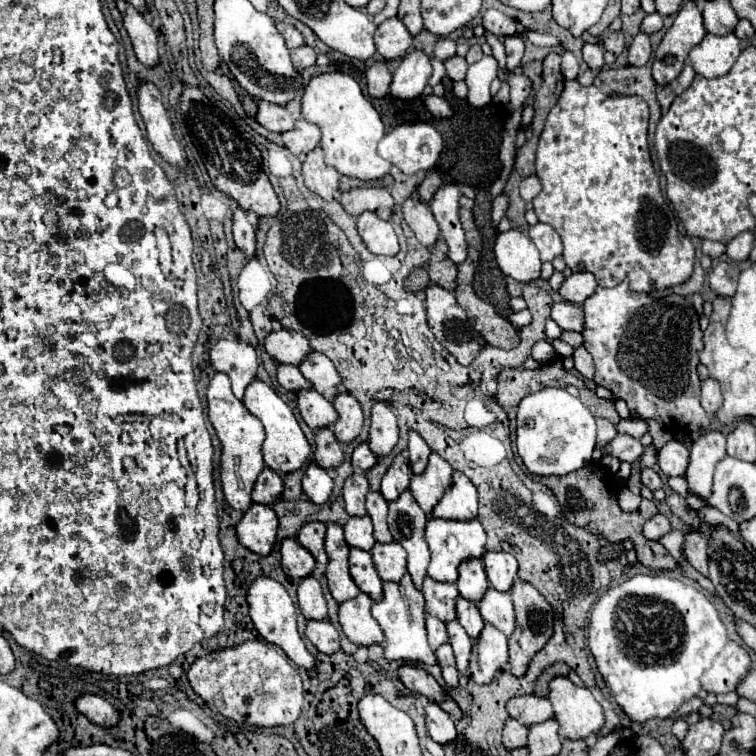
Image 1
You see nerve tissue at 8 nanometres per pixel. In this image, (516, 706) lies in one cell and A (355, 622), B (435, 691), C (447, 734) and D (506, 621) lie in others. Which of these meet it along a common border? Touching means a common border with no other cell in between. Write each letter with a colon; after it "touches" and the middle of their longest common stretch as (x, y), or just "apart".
A: apart
B: apart
C: apart
D: apart

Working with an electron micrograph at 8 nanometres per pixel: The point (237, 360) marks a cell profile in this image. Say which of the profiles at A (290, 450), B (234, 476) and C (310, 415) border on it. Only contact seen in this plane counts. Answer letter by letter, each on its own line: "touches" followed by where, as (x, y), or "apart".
A: touches (246, 387)
B: touches (230, 384)
C: apart

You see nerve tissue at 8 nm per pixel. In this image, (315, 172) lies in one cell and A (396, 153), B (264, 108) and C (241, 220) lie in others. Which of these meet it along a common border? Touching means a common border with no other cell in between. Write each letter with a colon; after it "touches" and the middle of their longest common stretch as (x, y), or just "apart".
A: apart
B: apart
C: apart

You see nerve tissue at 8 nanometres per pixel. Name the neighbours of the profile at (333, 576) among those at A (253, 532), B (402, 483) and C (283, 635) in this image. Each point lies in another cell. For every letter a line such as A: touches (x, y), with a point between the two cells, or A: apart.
A: apart
B: apart
C: apart

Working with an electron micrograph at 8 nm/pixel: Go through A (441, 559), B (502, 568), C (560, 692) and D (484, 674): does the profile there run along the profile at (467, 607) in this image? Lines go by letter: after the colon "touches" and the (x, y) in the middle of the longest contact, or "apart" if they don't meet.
A: apart
B: apart
C: apart
D: touches (480, 632)

